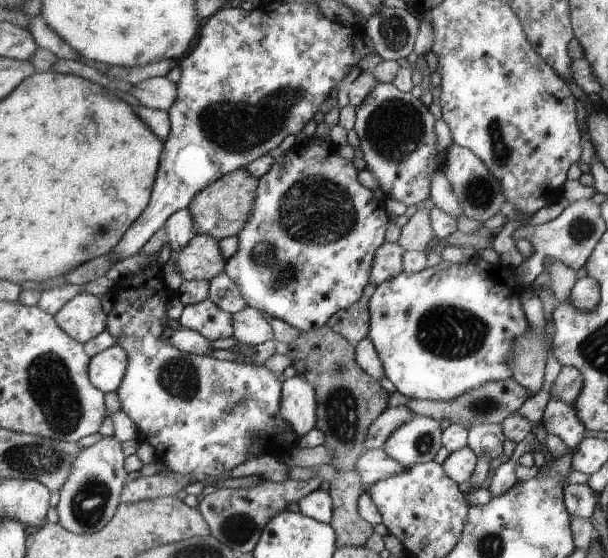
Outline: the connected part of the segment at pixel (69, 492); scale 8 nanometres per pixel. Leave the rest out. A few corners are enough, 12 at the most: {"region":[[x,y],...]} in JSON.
{"region":[[121,442],[73,459],[56,505],[63,529],[101,531],[125,487]]}

